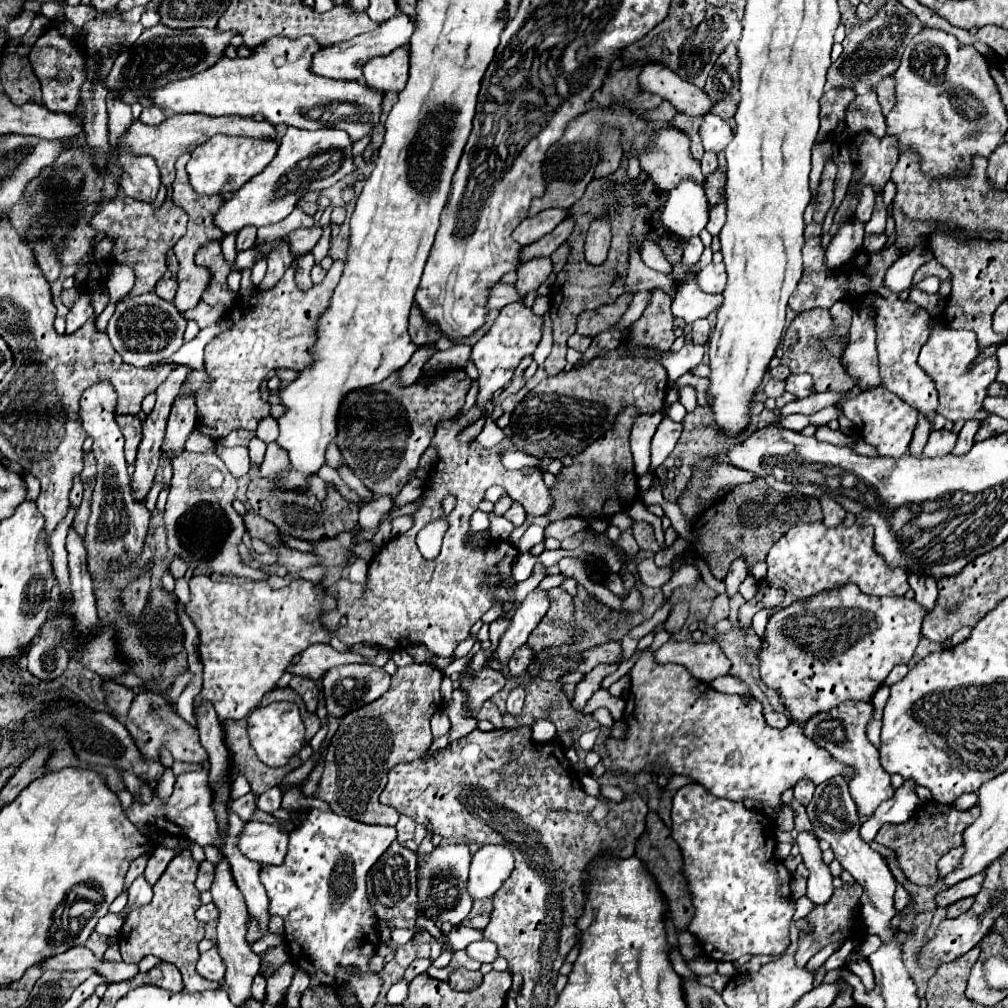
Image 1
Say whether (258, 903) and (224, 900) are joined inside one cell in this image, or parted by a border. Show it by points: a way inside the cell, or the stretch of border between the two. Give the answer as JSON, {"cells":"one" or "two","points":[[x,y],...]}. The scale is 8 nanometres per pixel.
{"cells":"two","points":[[221,852],[225,854],[229,861],[233,880],[245,899],[247,912],[251,920]]}

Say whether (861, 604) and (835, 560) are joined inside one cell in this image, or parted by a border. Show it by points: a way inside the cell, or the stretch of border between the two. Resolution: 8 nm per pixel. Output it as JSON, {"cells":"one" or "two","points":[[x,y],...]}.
{"cells":"two","points":[[823,593],[830,591],[830,589],[839,588],[840,585],[853,583],[858,586],[858,589],[861,589],[862,593],[869,596],[888,597]]}

